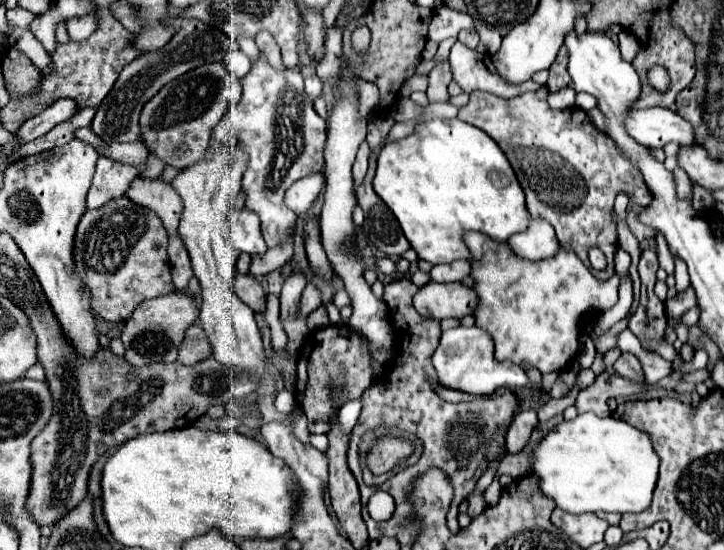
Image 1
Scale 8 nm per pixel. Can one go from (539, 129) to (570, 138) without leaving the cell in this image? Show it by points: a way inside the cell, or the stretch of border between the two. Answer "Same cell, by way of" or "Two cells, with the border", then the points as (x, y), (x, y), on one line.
Same cell, by way of (545, 132)

